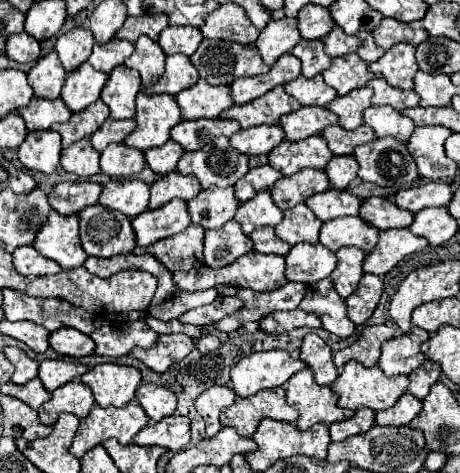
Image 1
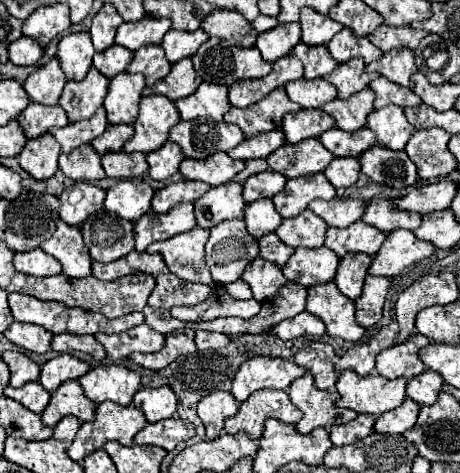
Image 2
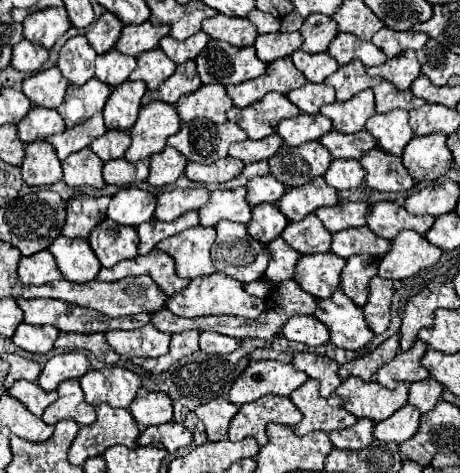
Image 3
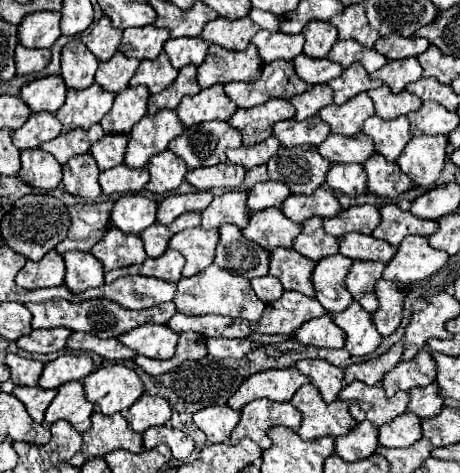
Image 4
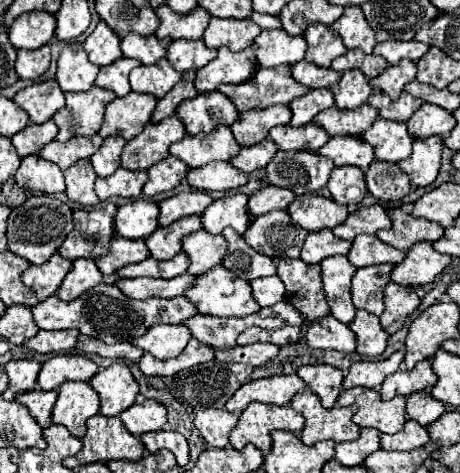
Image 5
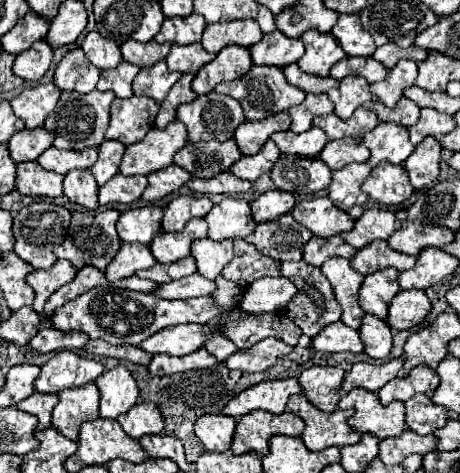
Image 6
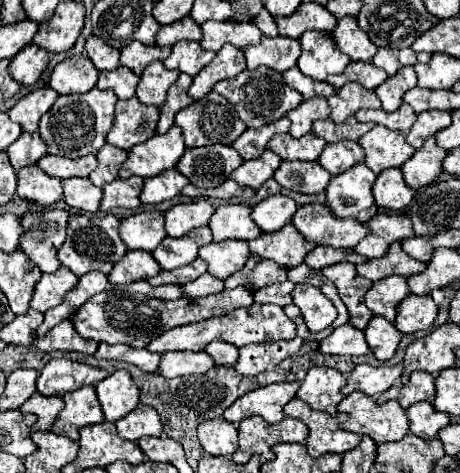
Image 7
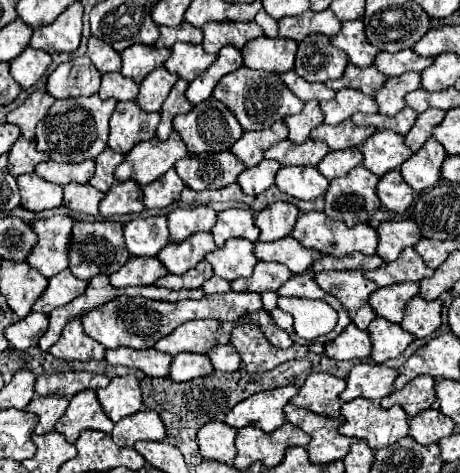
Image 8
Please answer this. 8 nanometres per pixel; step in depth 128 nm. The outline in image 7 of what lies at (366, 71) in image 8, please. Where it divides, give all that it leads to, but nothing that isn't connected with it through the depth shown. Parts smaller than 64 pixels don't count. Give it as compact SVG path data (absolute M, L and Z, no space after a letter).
M350 62L342 74L334 74L328 76L328 84L332 84L334 88L342 88L346 82L358 82L364 84L364 88L374 90L376 86L380 86L384 80L388 78L388 74L380 68L376 68L372 62Z

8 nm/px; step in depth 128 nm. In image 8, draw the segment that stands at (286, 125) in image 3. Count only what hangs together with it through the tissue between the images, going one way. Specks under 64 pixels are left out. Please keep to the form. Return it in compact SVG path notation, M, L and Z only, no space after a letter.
M308 138L304 144L280 140L278 144L264 152L264 158L278 160L282 166L318 166L328 152L330 148L320 140Z

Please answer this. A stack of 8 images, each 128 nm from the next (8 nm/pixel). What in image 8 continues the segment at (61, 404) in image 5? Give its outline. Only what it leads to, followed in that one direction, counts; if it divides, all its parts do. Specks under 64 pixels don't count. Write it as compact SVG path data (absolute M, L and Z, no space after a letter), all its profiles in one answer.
M84 390L76 394L70 404L66 414L56 422L56 432L64 432L68 442L76 442L78 434L82 430L100 430L100 432L112 432L114 424L112 420L104 414L94 390Z

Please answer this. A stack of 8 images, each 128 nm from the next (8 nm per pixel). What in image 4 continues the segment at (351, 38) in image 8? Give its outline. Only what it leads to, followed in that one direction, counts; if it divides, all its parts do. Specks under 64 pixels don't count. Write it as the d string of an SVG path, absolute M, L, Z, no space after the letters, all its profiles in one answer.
M350 4L342 14L330 18L330 24L338 28L338 38L352 38L366 48L374 48L374 42L380 38L378 30L368 24L364 4Z

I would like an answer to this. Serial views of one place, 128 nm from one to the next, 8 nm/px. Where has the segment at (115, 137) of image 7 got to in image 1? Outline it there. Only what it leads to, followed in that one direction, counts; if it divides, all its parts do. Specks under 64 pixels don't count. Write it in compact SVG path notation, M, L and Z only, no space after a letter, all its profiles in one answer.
M124 64L108 74L102 88L102 100L110 108L112 118L134 118L134 98L140 90L140 74Z

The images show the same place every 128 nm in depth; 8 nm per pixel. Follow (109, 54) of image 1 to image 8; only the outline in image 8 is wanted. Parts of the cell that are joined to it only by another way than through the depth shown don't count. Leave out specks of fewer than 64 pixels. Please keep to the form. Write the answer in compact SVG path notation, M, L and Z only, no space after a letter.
M120 72L102 74L100 92L102 98L114 98L114 100L136 100L138 96L138 84L132 78L122 76Z

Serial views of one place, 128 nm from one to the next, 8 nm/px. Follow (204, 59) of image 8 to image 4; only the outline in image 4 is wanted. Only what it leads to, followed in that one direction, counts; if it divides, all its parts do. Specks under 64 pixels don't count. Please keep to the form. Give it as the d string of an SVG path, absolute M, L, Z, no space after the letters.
M196 36L196 38L176 38L176 40L170 38L164 44L164 52L168 54L172 66L176 70L180 70L182 66L188 66L188 64L200 66L204 56L206 56L208 46L210 46L210 42L206 42L200 36Z

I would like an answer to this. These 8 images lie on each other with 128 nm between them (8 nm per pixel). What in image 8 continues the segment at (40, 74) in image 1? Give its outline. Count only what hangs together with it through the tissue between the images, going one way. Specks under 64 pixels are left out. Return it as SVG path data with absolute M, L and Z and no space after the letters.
M36 90L26 98L24 104L20 104L16 110L12 110L6 116L6 122L20 126L22 136L28 140L34 140L34 128L46 116L52 104L54 104L54 98L46 90Z

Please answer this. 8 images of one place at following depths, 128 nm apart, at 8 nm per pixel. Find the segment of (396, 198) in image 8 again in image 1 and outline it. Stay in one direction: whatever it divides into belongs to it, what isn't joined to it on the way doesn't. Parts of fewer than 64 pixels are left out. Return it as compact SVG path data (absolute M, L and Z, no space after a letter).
M392 136L374 138L368 144L356 146L354 154L360 164L358 176L364 182L408 188L418 178L416 162L406 144L394 140Z

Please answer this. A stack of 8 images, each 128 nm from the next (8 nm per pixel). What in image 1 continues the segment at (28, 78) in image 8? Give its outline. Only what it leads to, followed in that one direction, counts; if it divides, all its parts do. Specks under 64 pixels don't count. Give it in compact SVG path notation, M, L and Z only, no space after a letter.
M26 32L12 34L6 42L6 56L22 64L34 64L40 58L40 44Z

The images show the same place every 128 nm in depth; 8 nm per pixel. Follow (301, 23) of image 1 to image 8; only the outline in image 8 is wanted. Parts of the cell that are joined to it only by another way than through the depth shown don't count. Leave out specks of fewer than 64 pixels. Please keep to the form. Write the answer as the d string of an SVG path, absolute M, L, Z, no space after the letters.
M310 34L298 44L294 70L308 82L336 80L344 74L346 66L348 56L336 50L324 34Z

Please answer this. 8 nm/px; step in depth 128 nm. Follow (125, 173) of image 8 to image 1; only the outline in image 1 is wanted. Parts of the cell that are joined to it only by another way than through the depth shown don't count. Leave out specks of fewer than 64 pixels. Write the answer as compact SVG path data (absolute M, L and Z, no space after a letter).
M140 90L136 96L136 130L126 136L124 144L148 150L152 146L162 146L170 138L172 126L176 126L182 116L174 96L168 94L146 94Z

